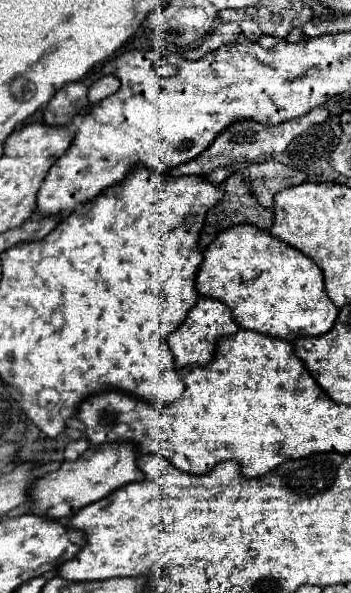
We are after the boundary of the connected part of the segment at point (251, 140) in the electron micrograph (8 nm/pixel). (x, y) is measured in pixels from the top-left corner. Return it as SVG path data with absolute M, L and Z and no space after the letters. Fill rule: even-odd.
M312 108L308 114L300 116L300 118L292 118L288 122L282 122L282 124L276 124L276 126L264 126L256 120L236 120L232 122L224 132L220 132L216 136L216 140L212 142L212 146L198 158L182 164L182 166L176 166L172 168L172 176L184 176L184 174L196 174L196 176L208 176L212 170L220 168L220 166L232 166L232 164L238 164L238 162L254 162L258 160L260 156L264 154L276 154L276 152L284 152L288 148L288 144L298 136L302 134L304 130L308 130L310 126L314 124L320 124L328 118L328 110L326 108Z

